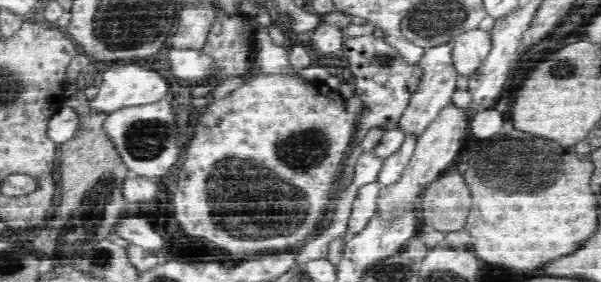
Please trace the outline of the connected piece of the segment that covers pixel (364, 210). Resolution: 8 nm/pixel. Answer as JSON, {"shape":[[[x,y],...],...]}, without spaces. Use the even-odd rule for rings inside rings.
{"shape":[[[374,182],[359,189],[359,193],[354,201],[352,214],[348,224],[346,224],[345,234],[358,234],[362,229],[366,228],[370,216],[376,212],[378,208],[380,186]]]}

